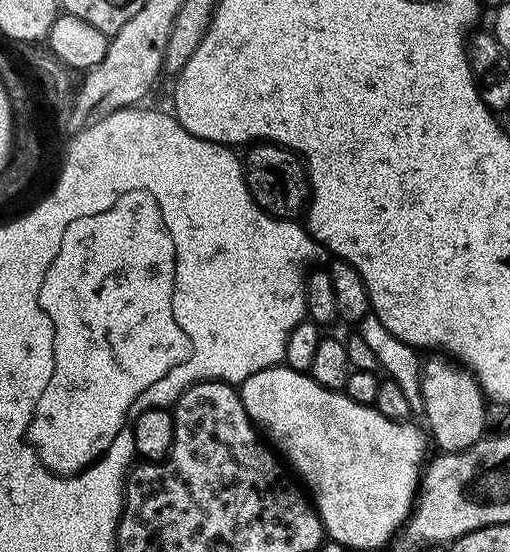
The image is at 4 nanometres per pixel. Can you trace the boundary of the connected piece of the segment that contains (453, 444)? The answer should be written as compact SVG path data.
M435 354L432 360L424 359L422 361L422 376L420 378L420 393L424 396L424 412L423 416L425 420L427 420L427 428L426 431L429 433L431 431L430 439L433 441L435 439L436 449L439 449L442 452L463 452L469 448L469 446L473 446L478 440L483 439L485 433L488 431L489 425L487 422L487 407L488 405L485 403L485 397L483 391L479 388L479 383L475 381L474 376L471 375L470 372L467 371L466 368L463 367L462 364L456 362L454 359L448 358L443 354Z

